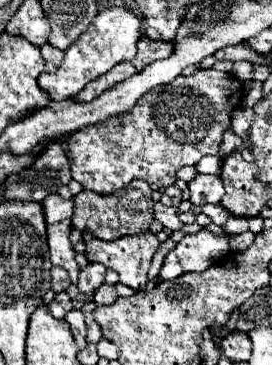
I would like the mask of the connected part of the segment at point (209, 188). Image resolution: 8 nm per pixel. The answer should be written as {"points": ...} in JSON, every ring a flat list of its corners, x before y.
{"points":[[197,175,191,183,191,203,205,205,205,203,219,203,225,195,225,187,219,175]]}

